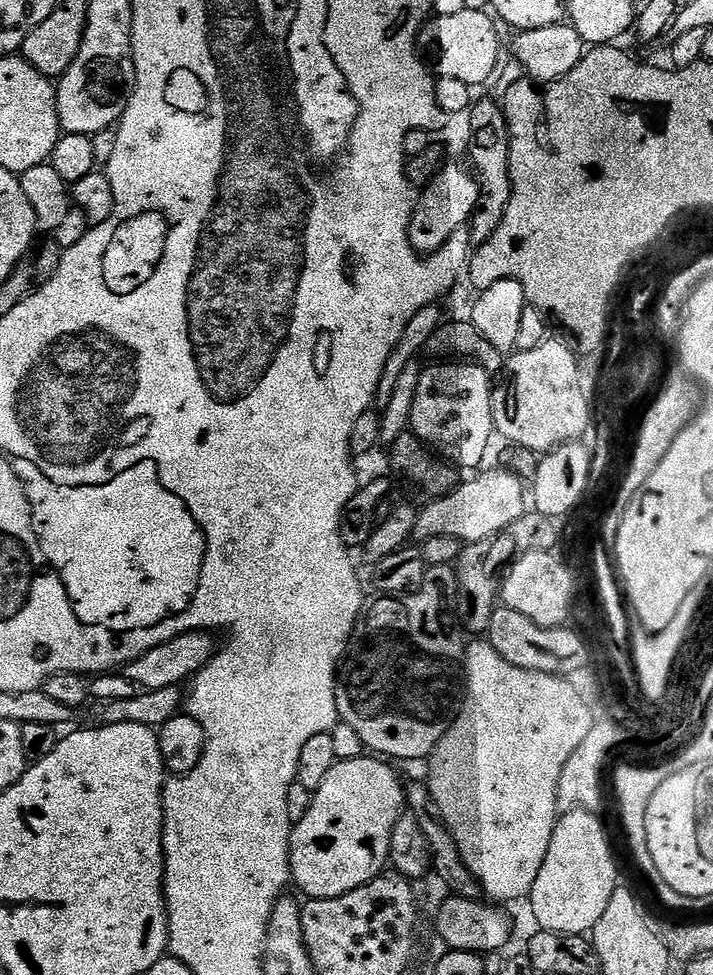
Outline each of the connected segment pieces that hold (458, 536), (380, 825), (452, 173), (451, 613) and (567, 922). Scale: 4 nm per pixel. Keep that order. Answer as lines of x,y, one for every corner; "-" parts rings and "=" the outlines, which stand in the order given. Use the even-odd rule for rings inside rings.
507,469
500,470
490,470
464,485
461,483
450,493
431,501
434,503
424,510
422,508
417,513
413,539
420,544
441,539
485,543
505,533
502,531
510,526
515,527
528,508
526,488
523,481
=
368,754
353,760
337,760
322,786
313,792
306,818
295,821
290,850
292,880
295,887
297,884
305,892
308,900
329,900
350,894
385,871
389,863
390,834
394,834
394,826
406,808
405,785
400,785
391,766
391,763
=
445,163
436,177
424,185
412,209
412,221
408,227
408,241
417,254
435,254
457,235
460,227
467,225
478,202
480,187
467,167
459,168
=
425,586
407,598
376,598
365,607
336,677
336,711
343,723
354,726
369,753
396,760
431,757
438,742
450,730
466,691
464,679
465,637
458,627
453,601
440,588
=
568,810
557,819
556,829
550,838
550,850
546,850
546,858
542,862
542,870
538,870
538,878
532,887
530,903
532,912
541,929
545,932
584,936
596,927
598,918
610,906
610,898
616,893
616,860
612,857
612,848
608,845
608,832
602,821
592,810

